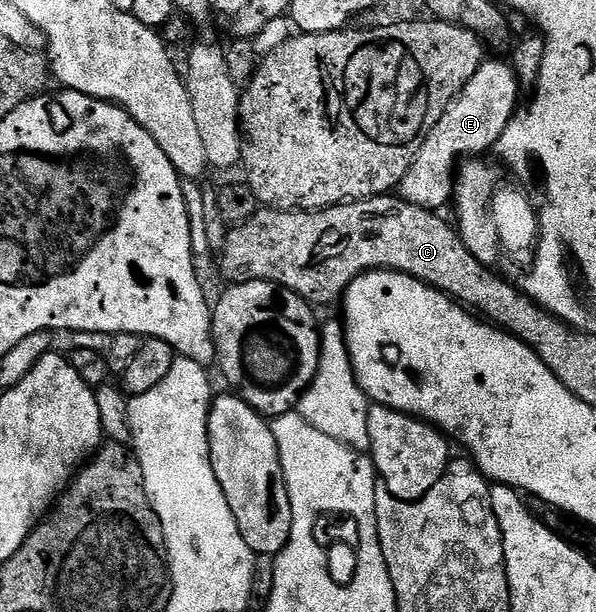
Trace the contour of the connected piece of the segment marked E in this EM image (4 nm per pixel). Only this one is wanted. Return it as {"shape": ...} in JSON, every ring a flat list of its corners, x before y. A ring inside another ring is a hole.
{"shape":[[483,60,476,75,464,83,462,90,454,96,454,102,444,115,440,115,440,123,428,131,420,151,416,151,416,159,412,159,412,167,408,167,402,177,402,200,416,207,442,211,445,205,447,208,451,204,460,162,475,155,486,155,489,149,491,152,497,146,500,135,504,135,504,127,508,127,520,108,518,76,513,65,502,61]]}

